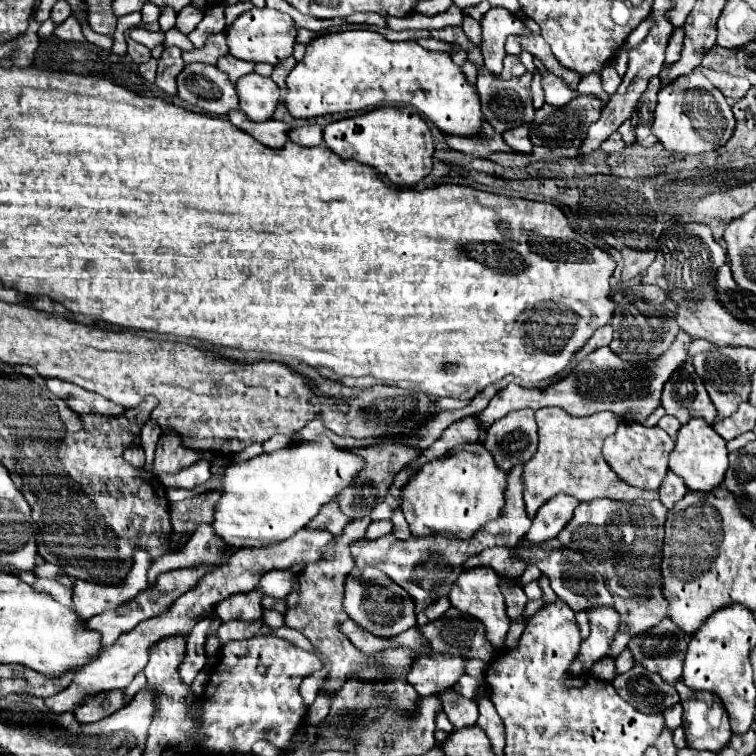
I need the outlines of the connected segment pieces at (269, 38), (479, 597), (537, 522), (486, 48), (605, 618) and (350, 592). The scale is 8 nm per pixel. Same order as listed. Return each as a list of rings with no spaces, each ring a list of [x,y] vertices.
[[[249,9],[245,13],[241,13],[241,17],[237,17],[237,21],[233,21],[233,25],[229,25],[225,29],[227,41],[229,41],[229,53],[237,59],[243,61],[253,61],[253,63],[271,63],[277,65],[279,61],[283,61],[285,57],[289,57],[293,53],[293,45],[295,45],[295,23],[289,15],[275,11],[275,9]]]
[[[479,565],[479,567],[473,567],[473,569],[461,573],[461,577],[453,585],[451,603],[459,611],[463,611],[467,615],[473,615],[475,619],[479,619],[487,627],[487,639],[489,639],[489,643],[493,647],[503,645],[503,639],[505,639],[505,635],[509,631],[511,621],[505,615],[505,599],[503,599],[501,589],[499,589],[499,575],[491,567]]]
[[[557,495],[553,499],[549,499],[537,511],[533,525],[527,533],[527,539],[533,543],[543,543],[547,539],[557,537],[563,531],[563,527],[571,521],[577,505],[579,505],[579,501],[569,495]]]
[[[489,9],[481,19],[481,29],[483,29],[481,53],[485,59],[485,67],[489,69],[489,73],[499,75],[505,59],[505,49],[503,49],[505,39],[511,33],[521,33],[527,27],[505,9]]]
[[[601,605],[601,609],[585,609],[591,625],[589,639],[581,645],[577,661],[571,665],[573,675],[587,675],[595,661],[603,659],[609,651],[609,643],[613,641],[619,627],[619,613],[613,607]]]
[[[373,567],[357,569],[347,577],[343,609],[349,619],[353,619],[361,629],[379,637],[395,637],[417,625],[415,603],[409,593],[405,593],[405,589],[401,589],[399,585],[393,585],[393,581],[385,573]]]

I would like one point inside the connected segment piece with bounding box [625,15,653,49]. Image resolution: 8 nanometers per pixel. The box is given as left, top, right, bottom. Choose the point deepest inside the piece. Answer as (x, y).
(638, 35)

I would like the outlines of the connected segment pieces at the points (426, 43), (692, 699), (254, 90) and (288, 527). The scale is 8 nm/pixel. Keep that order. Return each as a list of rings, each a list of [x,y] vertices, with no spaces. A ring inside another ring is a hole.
[[[433,37],[421,38],[417,41],[424,49],[429,51],[439,51],[439,53],[453,53],[453,45],[451,43],[445,43],[445,41],[439,41],[439,39],[434,39]]]
[[[677,681],[675,689],[681,697],[681,705],[685,709],[683,715],[683,729],[685,729],[685,737],[691,749],[705,749],[705,751],[719,751],[727,745],[729,737],[731,737],[731,729],[729,729],[729,719],[727,715],[723,715],[723,723],[717,729],[709,727],[707,721],[707,711],[709,705],[705,703],[705,695],[703,697],[695,697],[693,691]]]
[[[249,73],[237,79],[235,91],[239,95],[239,107],[251,121],[271,119],[279,103],[279,87],[271,77]]]
[[[327,437],[231,463],[225,469],[223,493],[215,505],[213,533],[233,549],[285,541],[303,529],[319,513],[323,503],[333,501],[333,497],[353,485],[353,479],[363,467],[361,457],[335,447]]]

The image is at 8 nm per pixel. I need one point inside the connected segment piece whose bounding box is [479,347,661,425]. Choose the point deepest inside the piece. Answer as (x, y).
(608, 383)

